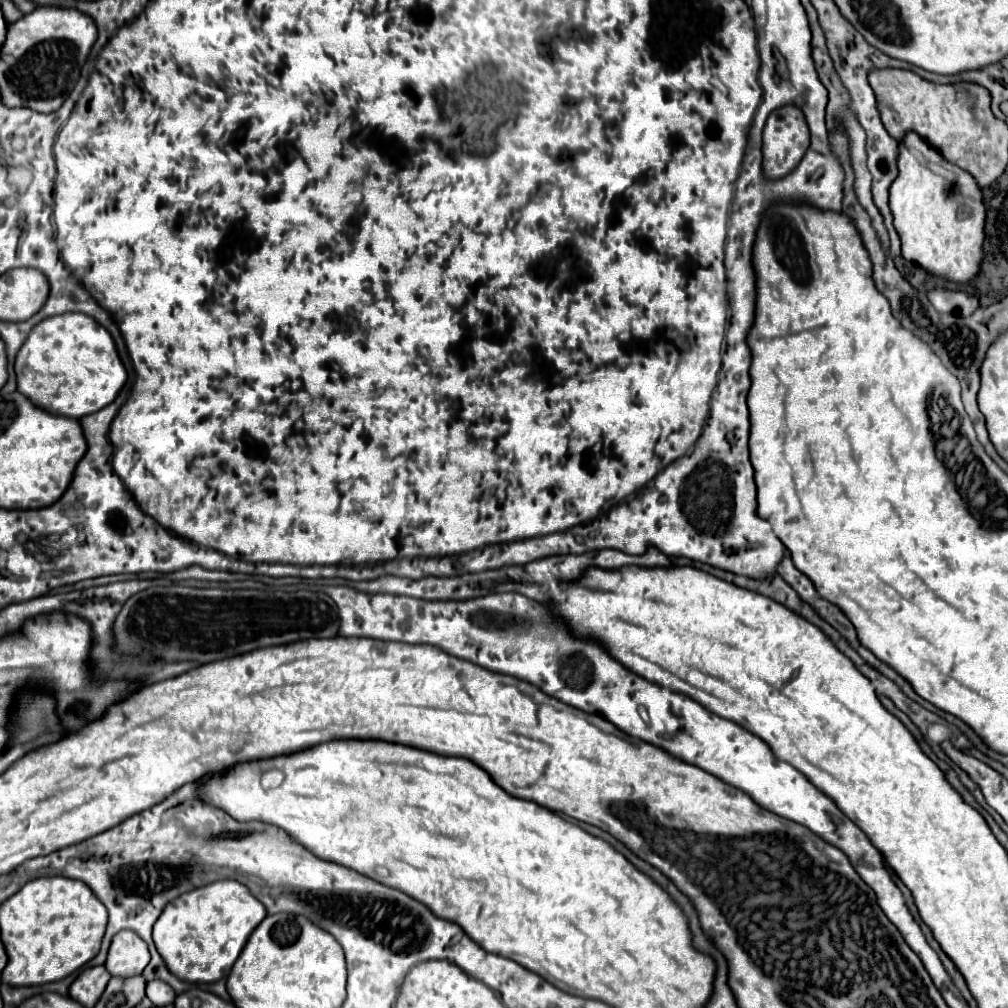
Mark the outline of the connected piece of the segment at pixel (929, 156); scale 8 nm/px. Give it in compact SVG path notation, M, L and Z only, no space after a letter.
M906 131L906 135L898 141L896 167L898 167L898 177L890 185L890 211L894 215L894 227L902 239L902 257L906 261L922 265L932 275L942 275L956 283L972 281L980 271L980 261L984 257L982 243L984 243L984 219L986 219L982 193L974 177L968 171L948 163L934 147L930 147L914 131Z

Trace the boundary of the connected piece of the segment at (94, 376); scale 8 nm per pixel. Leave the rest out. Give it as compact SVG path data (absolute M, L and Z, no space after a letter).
M62 313L40 321L18 351L14 371L18 391L34 405L74 419L110 405L128 379L110 333L84 313Z

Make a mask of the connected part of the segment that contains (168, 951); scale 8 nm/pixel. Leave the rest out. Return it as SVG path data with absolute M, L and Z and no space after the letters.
M224 879L172 899L154 923L152 939L168 969L182 981L212 983L226 979L250 933L266 917L264 905L238 881Z

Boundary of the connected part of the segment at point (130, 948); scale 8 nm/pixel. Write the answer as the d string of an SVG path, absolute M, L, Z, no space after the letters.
M130 929L120 931L112 937L106 969L118 977L140 975L150 961L150 953L146 943Z

